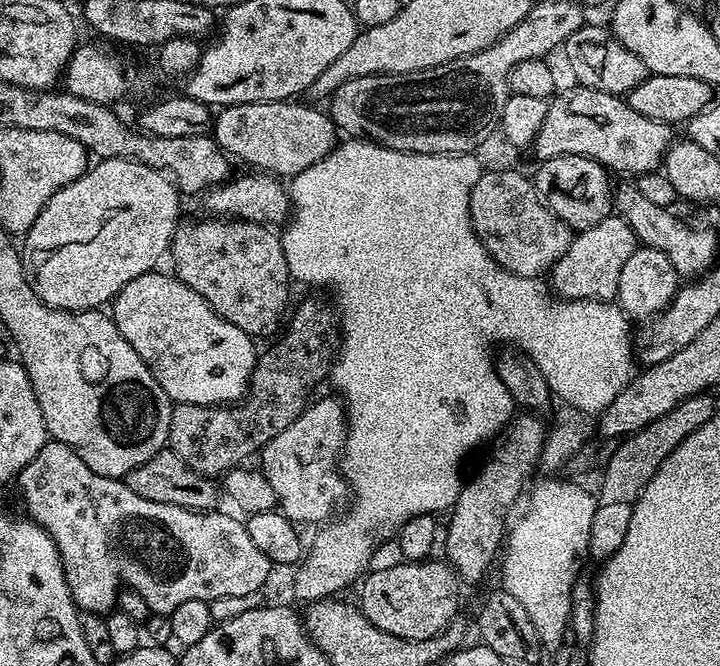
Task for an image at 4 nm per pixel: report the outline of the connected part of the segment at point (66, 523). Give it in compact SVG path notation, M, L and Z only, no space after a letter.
M49 439L44 443L40 453L21 470L18 477L19 484L20 492L24 495L24 504L28 507L27 515L35 524L46 529L50 534L50 538L56 544L56 549L66 574L68 589L72 595L72 600L81 613L111 613L117 607L118 593L122 588L120 580L125 580L126 583L124 584L129 589L136 591L148 604L149 609L156 614L170 614L175 608L182 606L182 602L190 602L190 598L212 601L214 599L226 598L230 595L254 595L261 591L262 588L260 587L268 580L270 562L266 558L266 554L262 554L262 550L258 550L258 546L254 546L247 527L241 521L239 524L234 517L227 516L226 513L220 512L221 510L183 508L182 506L167 504L166 502L152 502L150 498L142 498L142 494L134 494L134 490L130 490L130 486L123 479L94 474L94 470L90 470L90 466L86 466L86 462L82 462L82 458L78 458L78 454L73 448L65 444L59 444L57 440Z

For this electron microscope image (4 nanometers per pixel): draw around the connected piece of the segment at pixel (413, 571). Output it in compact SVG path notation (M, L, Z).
M429 558L399 562L400 564L392 564L389 568L380 568L377 572L369 571L359 585L360 611L370 622L374 622L374 626L394 634L399 640L425 640L436 636L453 623L455 616L452 615L456 612L461 588L456 573L447 563L437 560Z

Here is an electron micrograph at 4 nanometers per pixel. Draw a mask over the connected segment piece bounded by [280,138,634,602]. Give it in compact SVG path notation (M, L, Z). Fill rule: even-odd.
M348 138L345 144L344 141L337 143L336 147L318 162L314 162L306 170L291 177L290 219L283 225L285 228L280 241L282 250L286 254L291 279L301 280L304 284L313 284L316 288L325 288L332 295L331 303L338 313L338 347L334 352L330 381L332 380L333 386L337 388L335 391L346 413L346 435L342 447L342 463L338 469L350 493L348 512L341 511L317 531L321 532L313 538L312 549L309 552L307 549L299 565L300 573L296 576L296 585L293 586L292 592L298 599L304 600L303 602L315 602L321 598L328 598L339 593L336 591L346 587L347 584L354 583L355 585L365 575L369 567L367 566L368 559L375 554L376 547L386 543L391 536L393 539L402 525L410 522L412 516L447 513L456 503L462 487L460 467L464 464L464 455L467 454L468 448L474 447L484 432L480 424L504 426L509 423L514 414L512 395L508 393L506 386L496 374L494 356L488 353L488 347L491 344L513 344L516 347L513 349L519 350L527 359L536 363L548 384L552 380L625 380L629 383L633 378L634 336L631 331L628 333L629 317L625 316L615 303L579 298L552 300L551 294L548 293L549 285L547 283L544 285L543 279L514 274L503 268L488 253L486 246L472 229L470 218L470 194L482 171L482 165L475 160L476 158L472 154L431 156L417 152L399 152L367 138Z

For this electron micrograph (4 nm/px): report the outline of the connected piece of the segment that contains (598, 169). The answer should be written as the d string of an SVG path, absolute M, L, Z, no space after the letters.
M566 154L565 156L555 156L549 160L539 161L534 183L536 189L540 191L540 196L545 204L556 213L560 219L568 223L569 228L579 230L589 228L602 218L606 218L614 208L614 196L608 192L609 169L597 160L592 160L589 156L575 156Z

